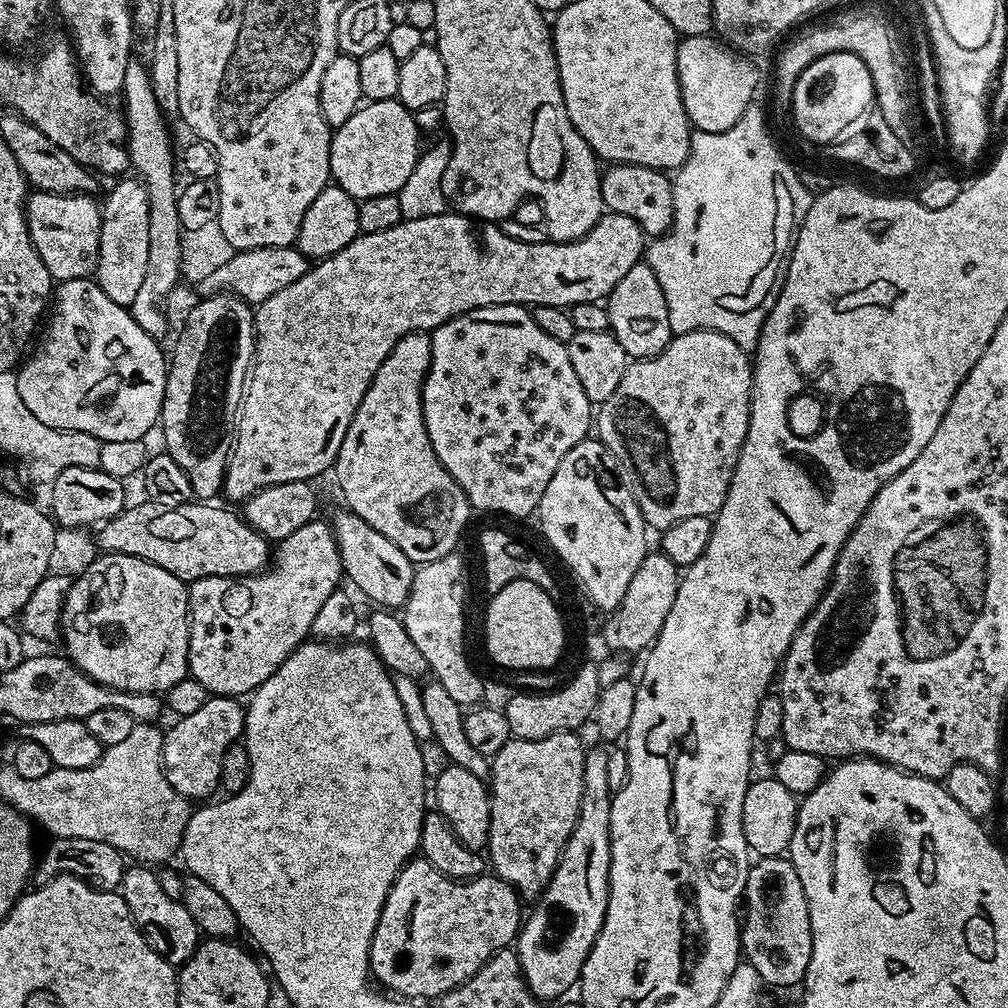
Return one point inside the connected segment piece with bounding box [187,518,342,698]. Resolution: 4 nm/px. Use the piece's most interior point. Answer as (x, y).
(240, 628)

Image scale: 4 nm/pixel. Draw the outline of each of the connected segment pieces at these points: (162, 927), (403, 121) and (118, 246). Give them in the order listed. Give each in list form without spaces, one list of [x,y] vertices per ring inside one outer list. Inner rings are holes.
[[[128,866],[119,886],[120,897],[128,904],[132,921],[144,935],[144,941],[161,956],[167,964],[182,966],[194,954],[202,942],[202,933],[180,900],[166,898],[159,885],[157,873],[148,866]]]
[[[399,99],[365,103],[332,133],[330,170],[335,187],[346,190],[357,202],[399,193],[422,151],[420,136],[415,115]]]
[[[123,177],[109,192],[102,202],[99,260],[96,263],[94,279],[99,288],[112,302],[131,307],[139,287],[146,276],[147,255],[149,246],[149,195],[146,194],[144,183],[137,177]]]

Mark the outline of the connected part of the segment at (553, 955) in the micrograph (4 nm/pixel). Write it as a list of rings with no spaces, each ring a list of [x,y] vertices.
[[[589,747],[584,754],[582,802],[570,838],[564,844],[556,873],[540,893],[532,913],[523,917],[514,941],[514,951],[522,966],[529,990],[542,1001],[551,1002],[580,982],[582,966],[602,930],[608,901],[610,874],[610,806],[614,793],[608,781],[609,749]]]

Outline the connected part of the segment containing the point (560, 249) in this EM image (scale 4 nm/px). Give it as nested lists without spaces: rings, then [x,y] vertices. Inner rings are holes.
[[[445,210],[438,216],[431,216],[430,218],[414,218],[413,220],[403,219],[400,223],[392,226],[382,233],[366,233],[358,235],[354,238],[354,242],[350,242],[350,246],[346,246],[342,250],[338,250],[338,254],[328,256],[325,260],[313,263],[306,274],[302,274],[302,278],[298,278],[298,282],[290,282],[290,286],[286,286],[286,290],[278,290],[278,294],[270,294],[270,298],[266,298],[261,304],[255,305],[254,315],[256,317],[256,350],[250,375],[246,381],[244,390],[244,398],[240,402],[240,411],[236,421],[236,431],[234,433],[234,443],[232,446],[232,454],[228,458],[228,469],[224,471],[224,486],[222,489],[223,495],[226,497],[233,496],[234,499],[240,500],[239,502],[247,501],[248,497],[254,495],[256,492],[261,492],[263,488],[269,488],[275,484],[285,484],[286,482],[298,482],[299,480],[307,480],[309,482],[315,481],[315,476],[320,476],[324,471],[331,469],[336,463],[336,455],[342,446],[342,438],[346,438],[346,430],[350,426],[350,422],[354,418],[354,414],[358,410],[358,406],[362,402],[362,398],[366,394],[366,390],[372,384],[374,374],[378,374],[378,366],[382,366],[382,362],[390,354],[390,350],[394,350],[396,343],[402,339],[406,334],[411,332],[426,332],[431,333],[433,328],[442,326],[447,320],[453,320],[456,316],[466,314],[470,310],[478,310],[486,306],[502,306],[503,304],[523,304],[525,306],[558,306],[559,308],[568,310],[571,309],[573,304],[594,304],[603,301],[614,290],[614,286],[618,286],[618,282],[622,282],[622,277],[630,270],[630,266],[641,261],[641,258],[646,252],[646,237],[644,231],[638,226],[638,222],[634,222],[634,218],[626,218],[617,212],[608,212],[600,217],[600,221],[588,231],[583,238],[575,242],[547,242],[548,244],[531,244],[528,240],[519,240],[516,236],[511,236],[508,232],[503,232],[501,225],[496,222],[485,222],[482,220],[473,220],[470,216],[461,216],[452,210]]]

